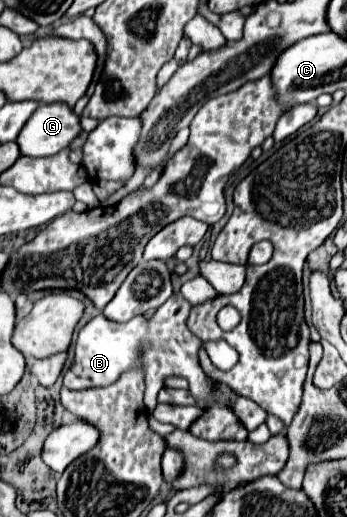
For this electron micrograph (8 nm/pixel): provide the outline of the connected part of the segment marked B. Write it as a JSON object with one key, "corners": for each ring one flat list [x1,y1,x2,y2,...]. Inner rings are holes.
{"corners":[[174,293,162,307,156,309,152,317,138,315,126,323,116,323,106,319,104,315,96,315,92,321,88,321,76,339,76,351,74,351,74,363,64,375,64,387,80,391,90,387,106,387,116,383,126,371,142,369,144,381,146,381,146,405,152,411,156,407,156,395,164,387,166,377,184,377,190,381,192,397,200,407,228,407,234,411,234,415,244,423,248,431,256,429,266,419,266,411,256,405,252,399,246,399,238,393,232,393,228,385,212,381,198,363,198,349,200,339,188,329,186,319,190,315,192,305,180,297,180,293]]}

